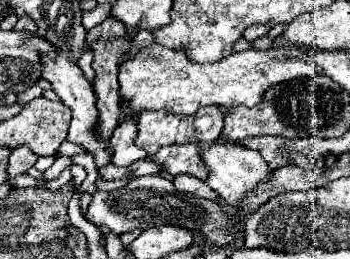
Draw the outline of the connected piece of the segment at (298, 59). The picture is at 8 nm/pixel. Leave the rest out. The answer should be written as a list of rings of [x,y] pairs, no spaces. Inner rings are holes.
[[[154,43],[150,47],[142,47],[132,61],[126,61],[120,65],[118,83],[120,83],[124,109],[128,107],[134,113],[140,113],[146,109],[168,109],[176,115],[194,115],[200,107],[208,107],[208,105],[254,107],[264,101],[264,93],[272,85],[278,85],[278,83],[284,83],[290,79],[298,79],[298,77],[316,77],[316,75],[320,77],[322,71],[310,59],[310,51],[302,51],[300,47],[290,47],[290,45],[272,47],[266,51],[246,49],[240,53],[230,53],[228,57],[224,57],[222,61],[216,61],[216,63],[194,63],[186,57],[186,53],[182,49],[166,49],[166,47]]]

